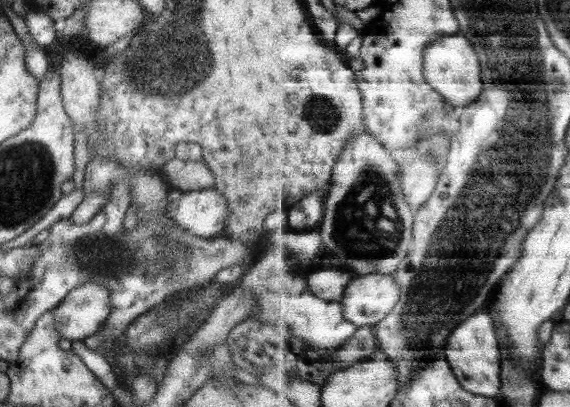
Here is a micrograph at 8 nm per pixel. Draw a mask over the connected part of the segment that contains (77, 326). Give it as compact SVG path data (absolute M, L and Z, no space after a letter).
M94 282L72 288L55 307L54 325L64 339L83 340L98 331L111 310L109 291Z

